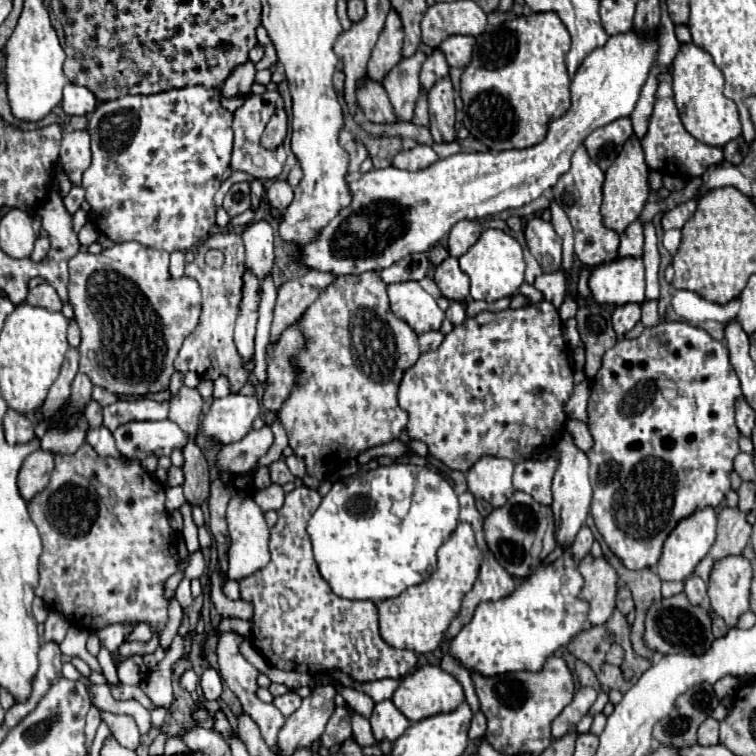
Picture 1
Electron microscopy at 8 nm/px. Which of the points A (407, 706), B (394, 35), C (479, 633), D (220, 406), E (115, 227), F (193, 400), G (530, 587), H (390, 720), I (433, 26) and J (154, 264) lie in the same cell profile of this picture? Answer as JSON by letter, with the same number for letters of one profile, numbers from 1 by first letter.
{"A":1,"B":2,"C":3,"D":4,"E":5,"F":6,"G":3,"H":7,"I":8,"J":9}

